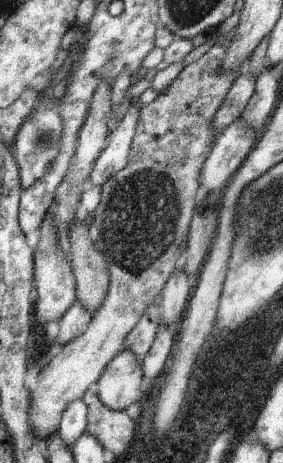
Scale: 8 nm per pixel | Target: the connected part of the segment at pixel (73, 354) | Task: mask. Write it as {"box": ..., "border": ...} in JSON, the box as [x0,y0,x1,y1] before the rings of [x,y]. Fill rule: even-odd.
{"box":[30,28,241,440],"border":[[[236,28],[221,32],[216,43],[197,61],[185,66],[176,80],[150,104],[141,106],[140,118],[131,142],[128,164],[124,170],[114,174],[102,186],[102,200],[92,212],[87,224],[92,224],[100,232],[94,246],[102,253],[108,267],[109,286],[104,302],[97,308],[88,328],[72,342],[53,351],[48,364],[36,376],[36,388],[30,391],[30,430],[36,438],[43,440],[56,434],[68,402],[82,398],[95,386],[102,372],[120,350],[124,348],[126,336],[134,330],[140,316],[162,292],[164,284],[181,263],[187,252],[191,220],[197,200],[201,196],[200,172],[215,143],[216,132],[212,128],[214,117],[241,70],[226,74],[222,70],[222,60],[236,36]]]}

